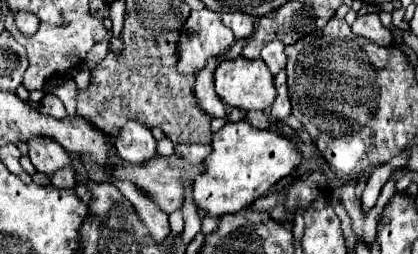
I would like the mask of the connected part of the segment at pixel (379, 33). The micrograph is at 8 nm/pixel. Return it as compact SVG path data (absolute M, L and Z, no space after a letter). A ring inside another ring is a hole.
M358 17L352 23L352 31L378 45L392 45L392 33L380 23L378 17Z

